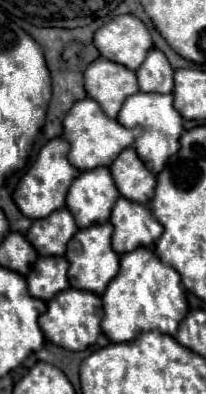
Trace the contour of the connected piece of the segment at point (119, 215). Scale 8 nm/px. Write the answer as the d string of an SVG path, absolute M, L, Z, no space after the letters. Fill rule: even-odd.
M119 197L109 221L115 227L111 237L115 253L127 253L137 247L151 247L163 233L163 227L159 221L155 221L145 205L133 203L125 197Z

